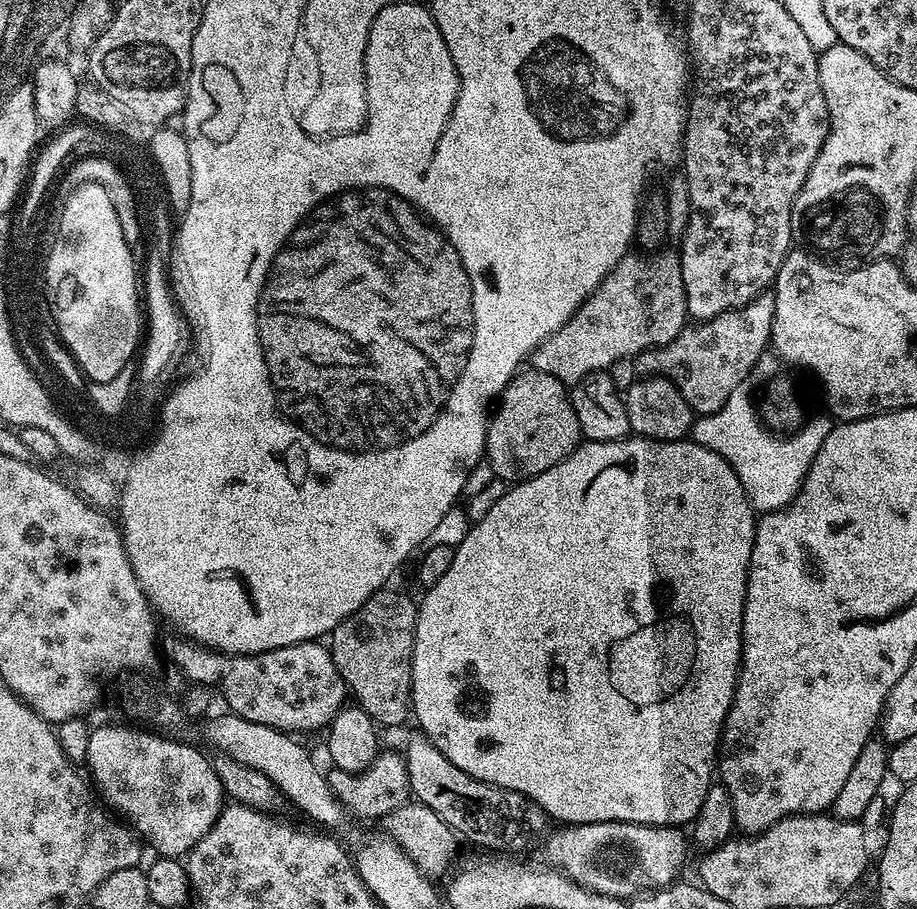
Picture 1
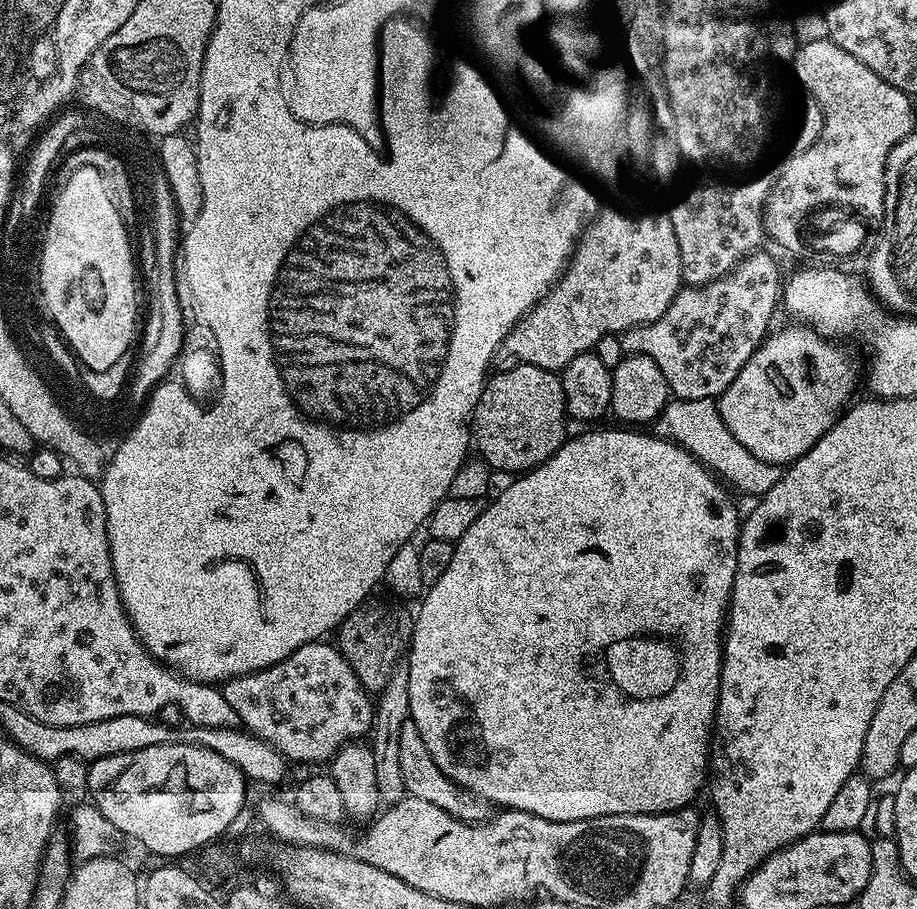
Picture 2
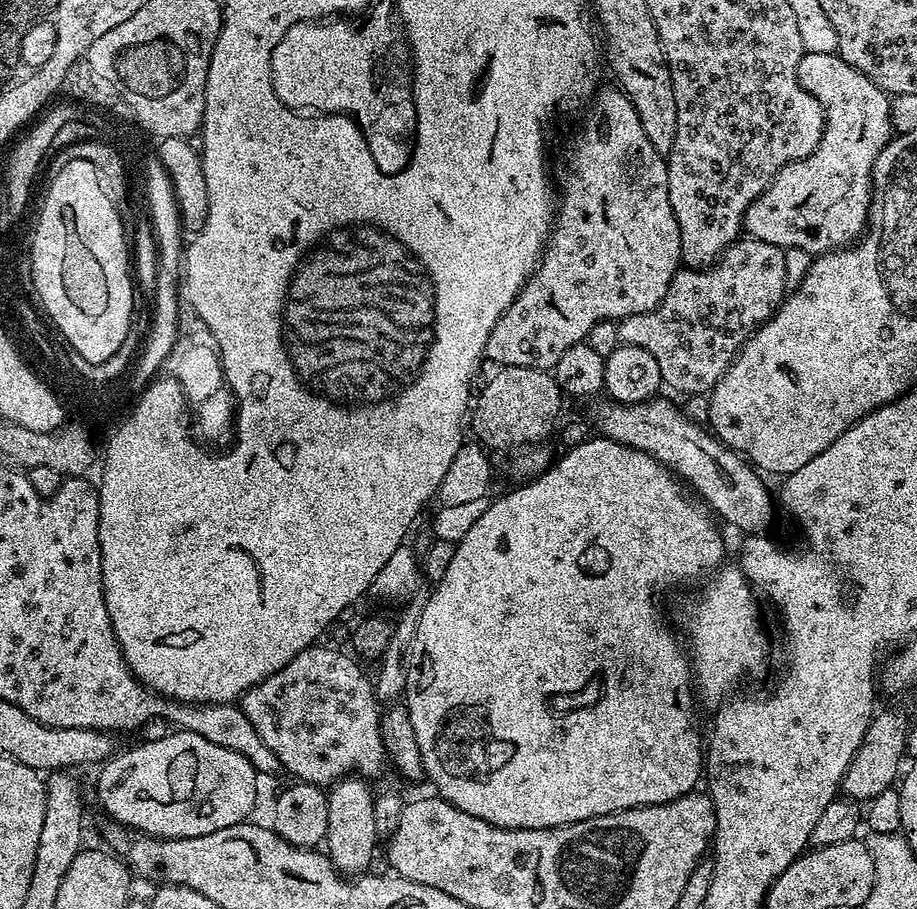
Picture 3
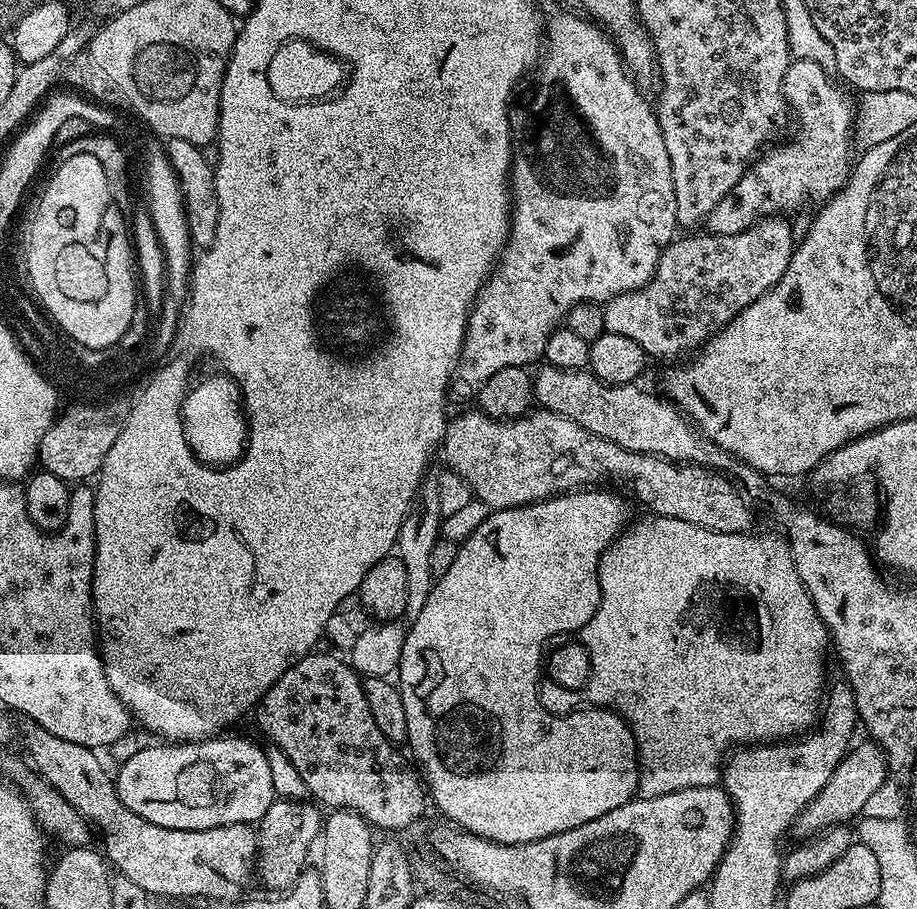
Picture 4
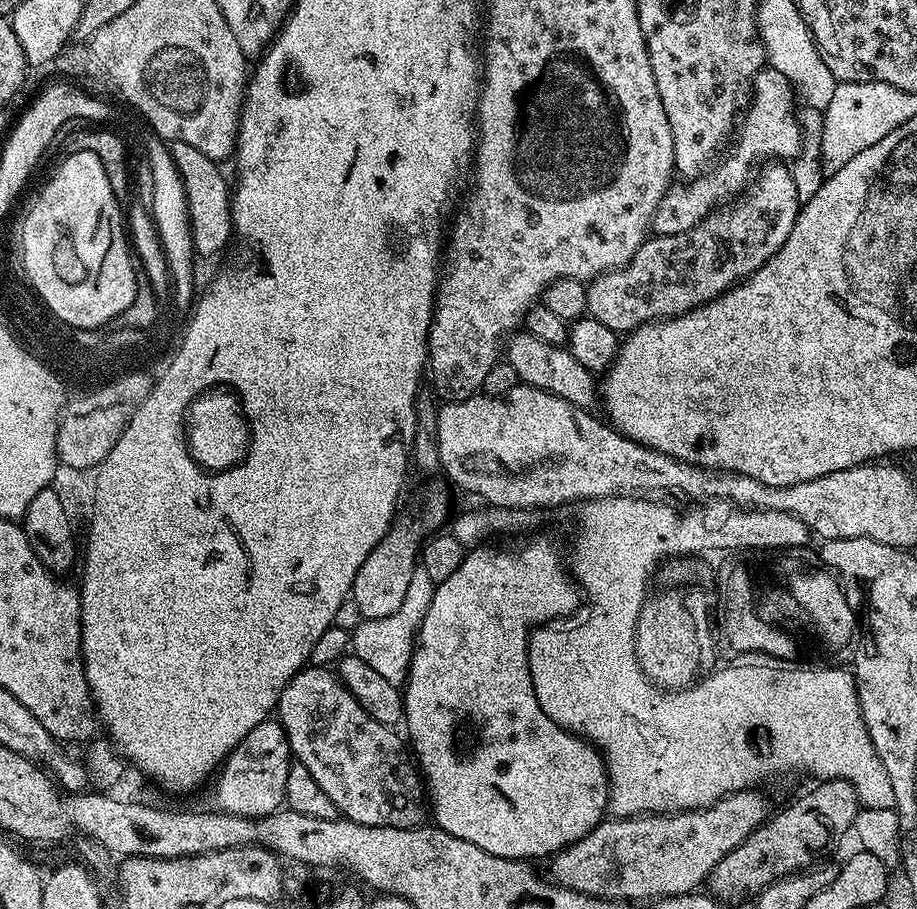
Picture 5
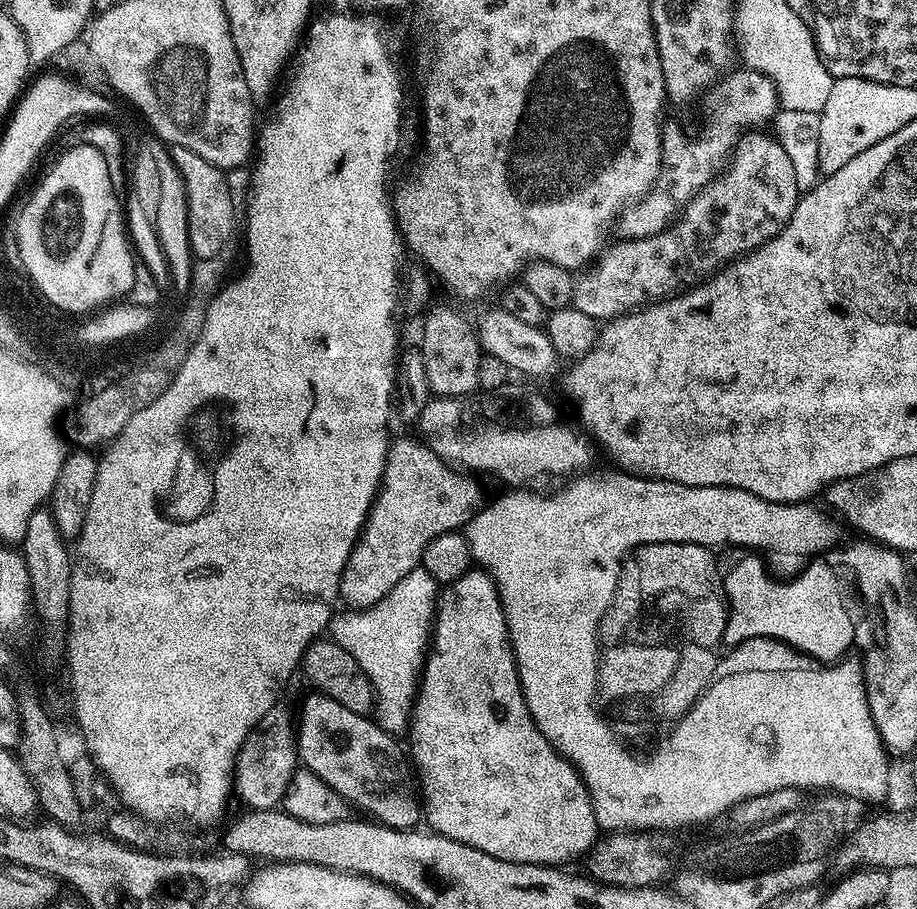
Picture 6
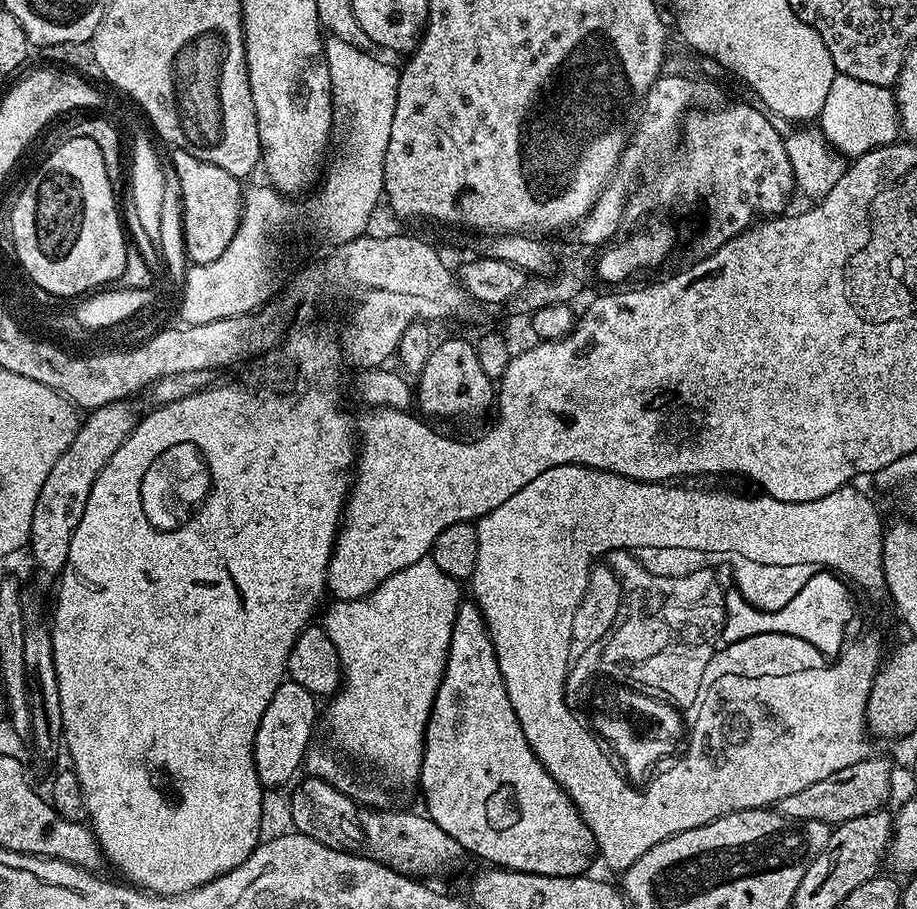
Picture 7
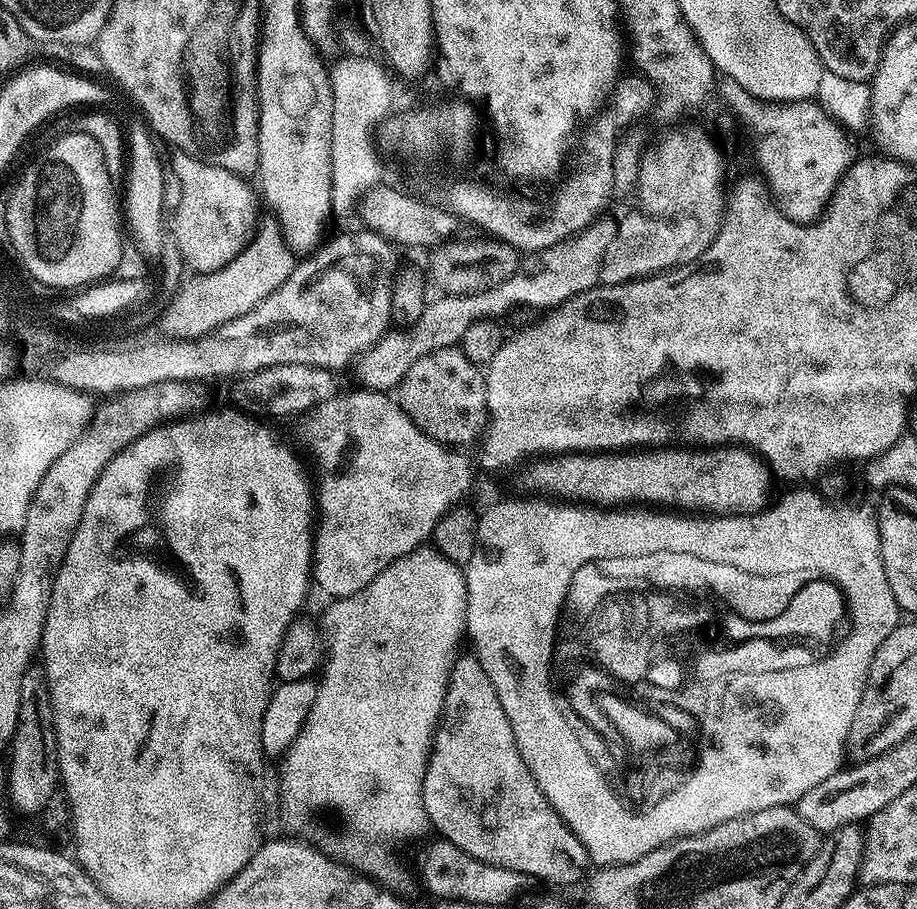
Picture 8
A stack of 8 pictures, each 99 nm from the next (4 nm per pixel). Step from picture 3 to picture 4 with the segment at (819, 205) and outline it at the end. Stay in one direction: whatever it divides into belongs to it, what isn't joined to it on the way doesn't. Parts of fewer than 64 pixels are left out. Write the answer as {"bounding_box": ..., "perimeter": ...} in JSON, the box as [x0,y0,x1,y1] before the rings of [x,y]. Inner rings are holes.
{"bounding_box":[706,59,854,236],"perimeter":[[[793,59],[784,79],[784,100],[794,120],[796,116],[800,123],[800,129],[793,140],[777,148],[769,147],[732,187],[732,192],[710,210],[706,221],[709,233],[717,236],[738,234],[759,220],[796,212],[807,200],[828,200],[844,186],[854,167],[854,156],[851,156],[854,149],[854,100],[852,102],[839,83],[832,84],[832,80],[833,77],[816,62]]]}

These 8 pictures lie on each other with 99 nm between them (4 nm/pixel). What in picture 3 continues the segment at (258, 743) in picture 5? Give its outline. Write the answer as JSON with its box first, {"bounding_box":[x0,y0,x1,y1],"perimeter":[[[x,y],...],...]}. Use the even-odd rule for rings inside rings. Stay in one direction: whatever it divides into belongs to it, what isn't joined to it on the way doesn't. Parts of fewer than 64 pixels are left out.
{"bounding_box":[96,731,258,840],"perimeter":[[[186,731],[173,734],[170,738],[161,738],[158,741],[145,740],[138,744],[137,748],[132,748],[129,752],[122,753],[123,751],[121,751],[119,754],[113,755],[112,759],[99,769],[101,772],[100,777],[96,780],[96,792],[100,795],[101,806],[112,815],[109,817],[113,821],[123,824],[130,830],[137,828],[135,831],[145,836],[155,836],[161,840],[177,840],[178,838],[198,838],[202,834],[214,834],[214,830],[226,830],[226,826],[243,824],[251,817],[248,815],[251,814],[252,807],[256,804],[258,773],[256,767],[242,754],[238,754],[234,750],[226,750],[226,746],[214,746],[214,742],[206,742],[206,738]]]}

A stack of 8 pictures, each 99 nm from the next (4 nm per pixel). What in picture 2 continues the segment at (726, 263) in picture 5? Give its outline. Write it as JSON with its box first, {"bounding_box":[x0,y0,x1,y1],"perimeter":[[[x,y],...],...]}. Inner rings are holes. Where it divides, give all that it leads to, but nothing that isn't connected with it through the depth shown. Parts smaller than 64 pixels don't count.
{"bounding_box":[619,254,782,401],"perimeter":[[[756,254],[735,272],[705,286],[684,286],[674,298],[670,310],[661,320],[623,333],[619,337],[625,353],[645,356],[662,370],[668,391],[677,400],[715,401],[738,378],[738,374],[764,343],[773,327],[772,315],[782,304],[782,276],[772,256]]]}

